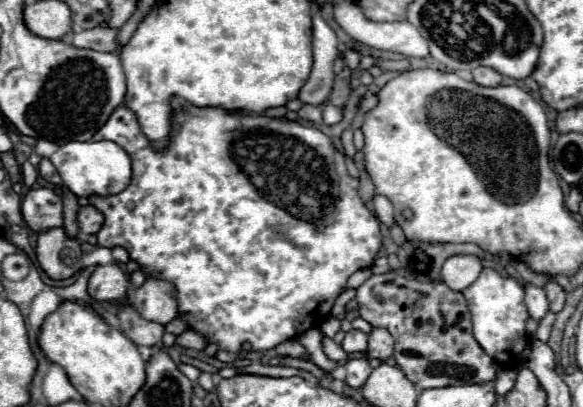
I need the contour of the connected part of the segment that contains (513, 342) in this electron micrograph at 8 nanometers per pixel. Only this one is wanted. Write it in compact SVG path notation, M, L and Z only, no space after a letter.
M482 269L480 277L462 291L466 297L466 303L472 313L474 323L474 337L482 345L482 349L500 363L516 363L522 361L522 351L528 345L528 333L526 333L526 321L528 311L524 303L524 287L516 279L506 279L498 275L494 269Z

